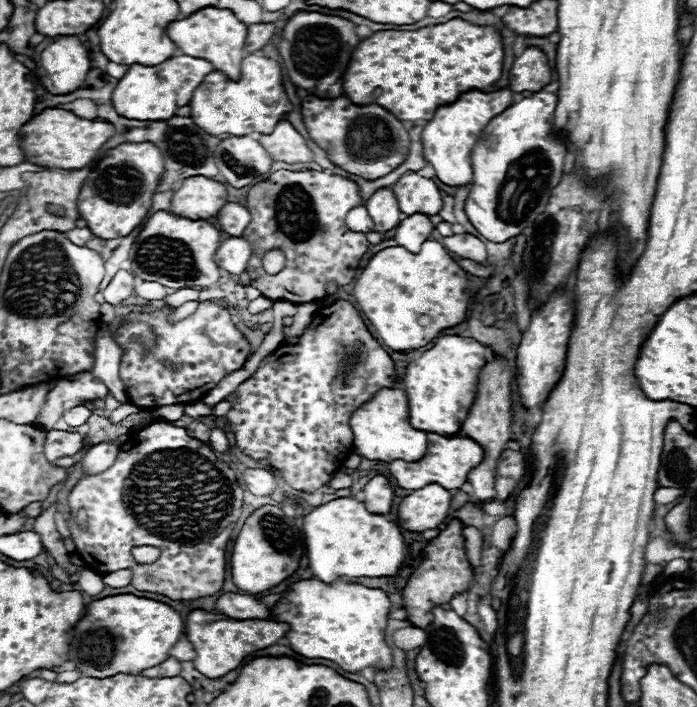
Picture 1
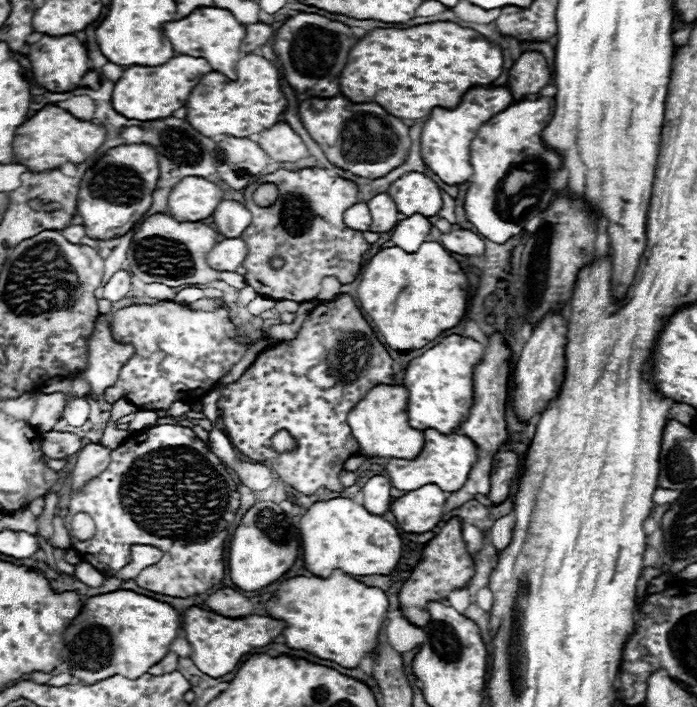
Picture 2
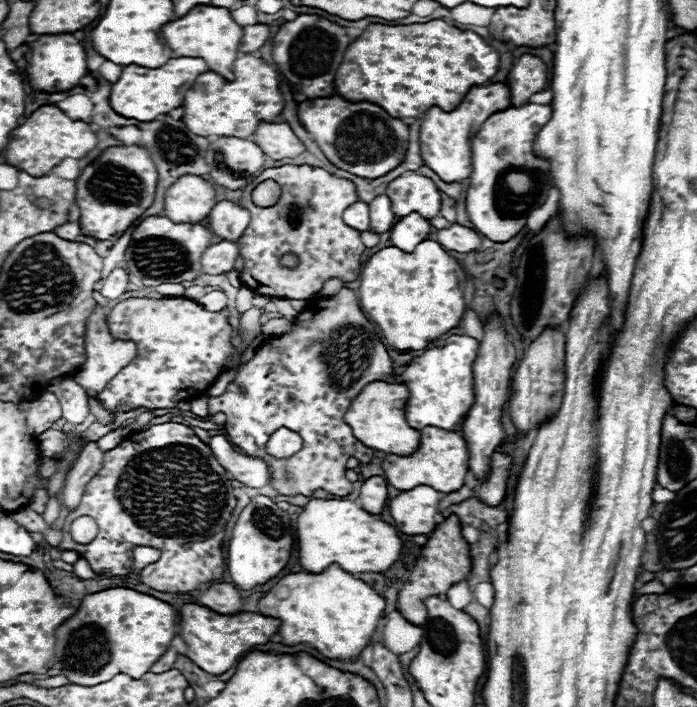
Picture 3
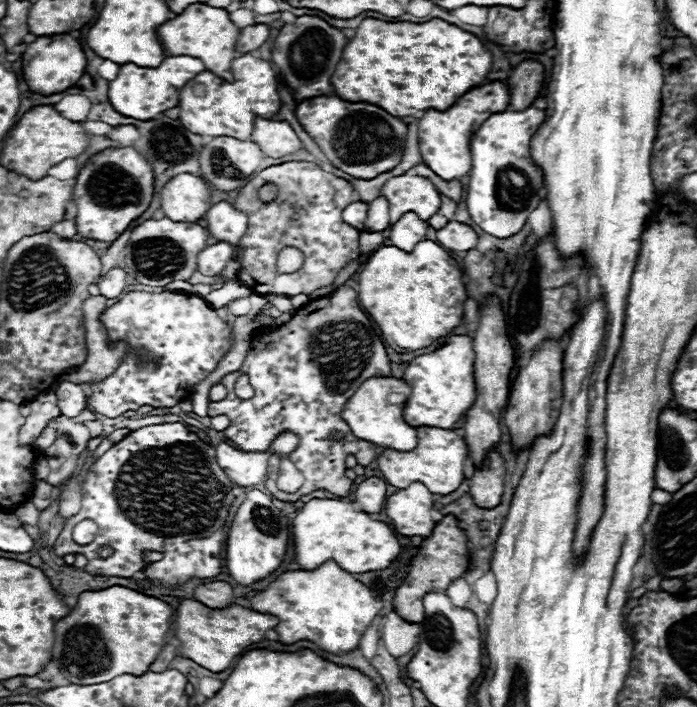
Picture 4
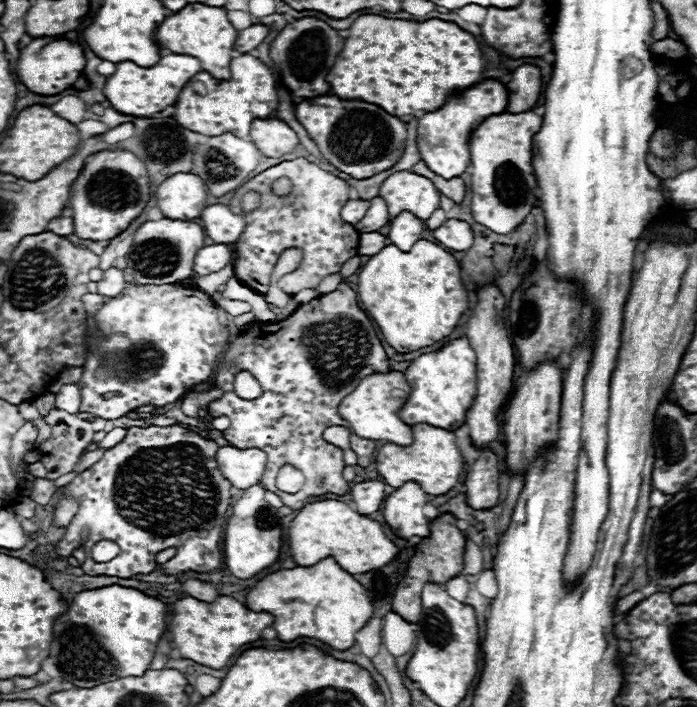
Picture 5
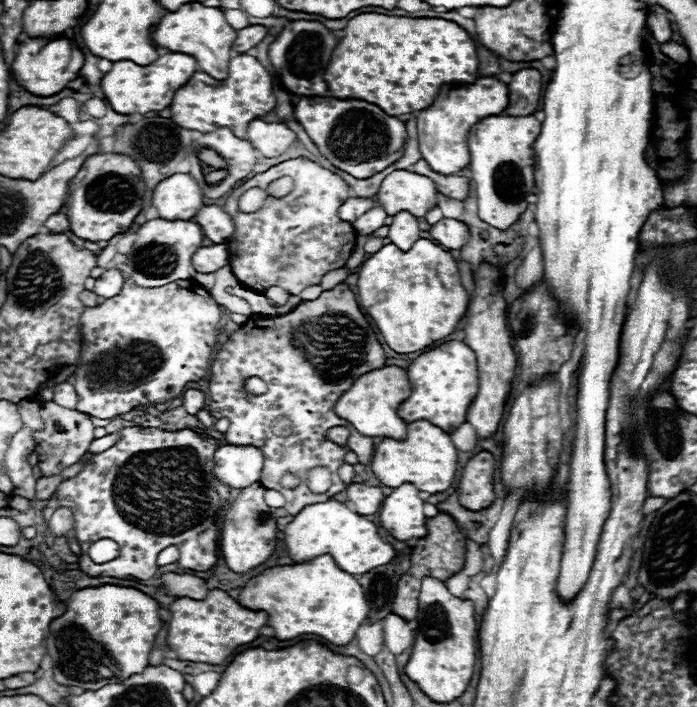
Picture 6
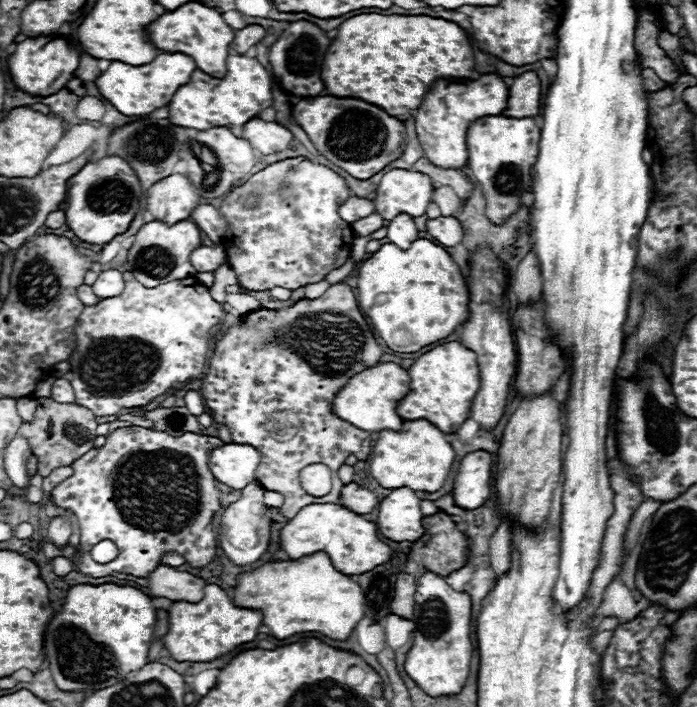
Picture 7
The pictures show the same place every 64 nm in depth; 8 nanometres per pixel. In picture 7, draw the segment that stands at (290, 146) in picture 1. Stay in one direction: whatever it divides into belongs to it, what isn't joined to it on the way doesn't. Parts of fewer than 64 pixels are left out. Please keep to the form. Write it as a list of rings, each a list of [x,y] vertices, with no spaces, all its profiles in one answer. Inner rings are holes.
[[[252,118],[248,120],[248,124],[244,124],[242,138],[248,140],[254,150],[268,156],[286,150],[288,144],[294,140],[294,134],[278,122],[264,122],[260,118]]]

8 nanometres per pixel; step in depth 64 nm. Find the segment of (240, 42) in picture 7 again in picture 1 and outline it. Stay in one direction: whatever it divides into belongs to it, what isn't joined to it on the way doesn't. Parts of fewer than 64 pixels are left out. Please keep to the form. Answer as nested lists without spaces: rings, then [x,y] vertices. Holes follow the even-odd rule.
[[[268,22],[268,24],[252,24],[252,26],[248,28],[246,48],[244,48],[244,50],[246,50],[248,54],[252,54],[252,52],[264,48],[264,46],[270,42],[270,38],[274,36],[274,32],[276,32],[276,26],[274,26],[272,22]]]

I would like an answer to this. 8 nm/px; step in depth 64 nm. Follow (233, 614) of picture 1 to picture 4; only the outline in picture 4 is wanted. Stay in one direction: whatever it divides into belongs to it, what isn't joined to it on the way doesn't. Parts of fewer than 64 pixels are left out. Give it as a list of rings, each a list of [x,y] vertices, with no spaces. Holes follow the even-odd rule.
[[[210,582],[194,590],[194,598],[208,608],[226,608],[234,602],[232,586],[228,582]]]

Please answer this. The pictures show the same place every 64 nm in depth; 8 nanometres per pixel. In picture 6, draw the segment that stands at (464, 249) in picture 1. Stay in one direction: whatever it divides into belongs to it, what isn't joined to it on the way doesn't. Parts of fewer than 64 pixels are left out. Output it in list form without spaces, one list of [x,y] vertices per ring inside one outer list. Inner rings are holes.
[[[444,218],[440,224],[434,224],[430,228],[430,236],[448,250],[460,250],[470,240],[470,230],[464,222],[454,218]]]

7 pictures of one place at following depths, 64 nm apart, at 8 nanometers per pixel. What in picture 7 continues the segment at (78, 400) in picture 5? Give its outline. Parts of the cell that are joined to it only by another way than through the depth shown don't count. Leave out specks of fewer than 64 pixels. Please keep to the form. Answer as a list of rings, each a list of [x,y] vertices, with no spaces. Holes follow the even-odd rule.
[[[58,378],[52,386],[52,398],[60,404],[74,404],[76,402],[76,396],[74,396],[74,390],[70,386],[68,380],[64,378]]]

